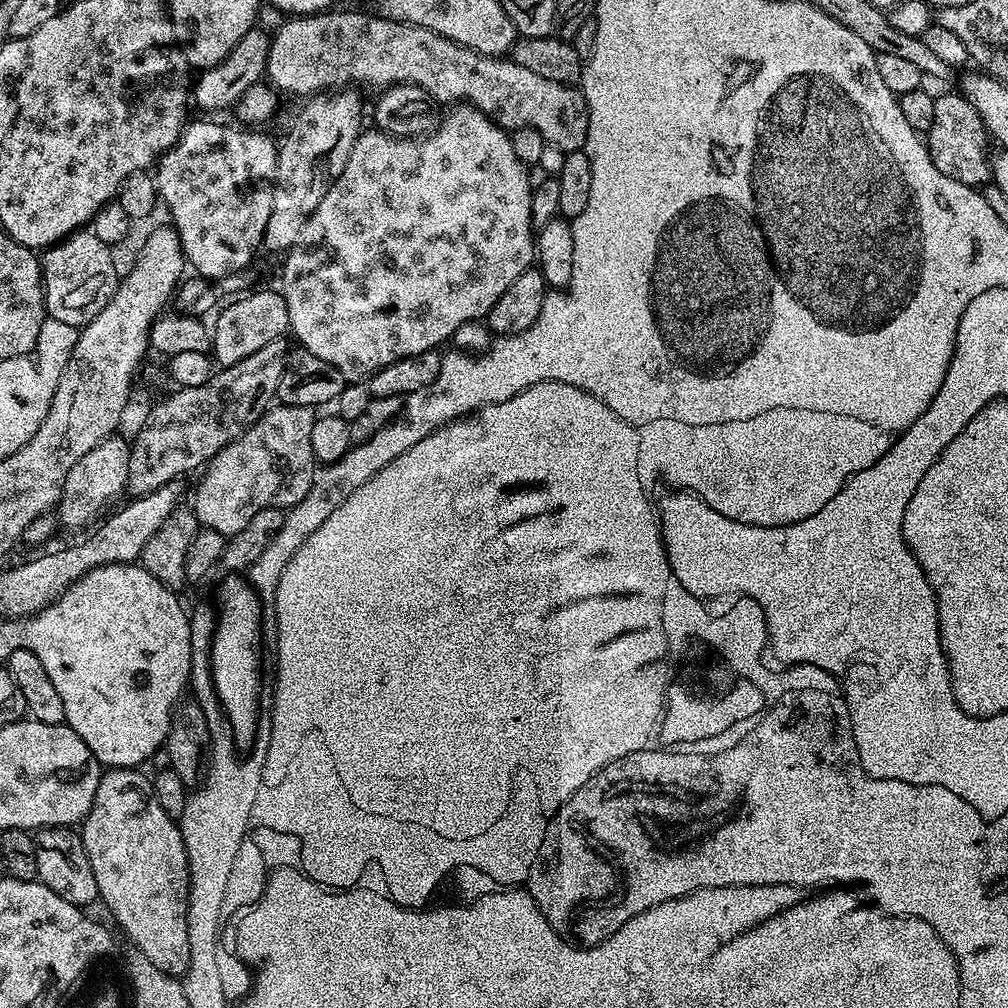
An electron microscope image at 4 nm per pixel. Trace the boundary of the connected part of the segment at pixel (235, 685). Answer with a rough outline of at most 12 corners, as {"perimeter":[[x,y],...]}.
{"perimeter":[[221,580],[210,678],[237,751],[260,724],[259,593]]}

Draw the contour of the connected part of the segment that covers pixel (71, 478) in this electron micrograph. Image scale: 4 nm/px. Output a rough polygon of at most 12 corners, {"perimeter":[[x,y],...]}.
{"perimeter":[[129,441],[78,458],[60,491],[61,529],[84,527],[127,489]]}

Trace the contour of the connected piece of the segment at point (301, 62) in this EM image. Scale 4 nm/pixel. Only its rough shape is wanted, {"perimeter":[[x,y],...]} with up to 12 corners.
{"perimeter":[[368,12],[292,16],[267,83],[413,84],[579,152],[583,91]]}

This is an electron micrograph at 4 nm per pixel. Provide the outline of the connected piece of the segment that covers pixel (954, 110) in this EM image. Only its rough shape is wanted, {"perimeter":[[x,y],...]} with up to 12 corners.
{"perimeter":[[959,91],[936,96],[928,153],[946,178],[984,186],[990,137]]}

